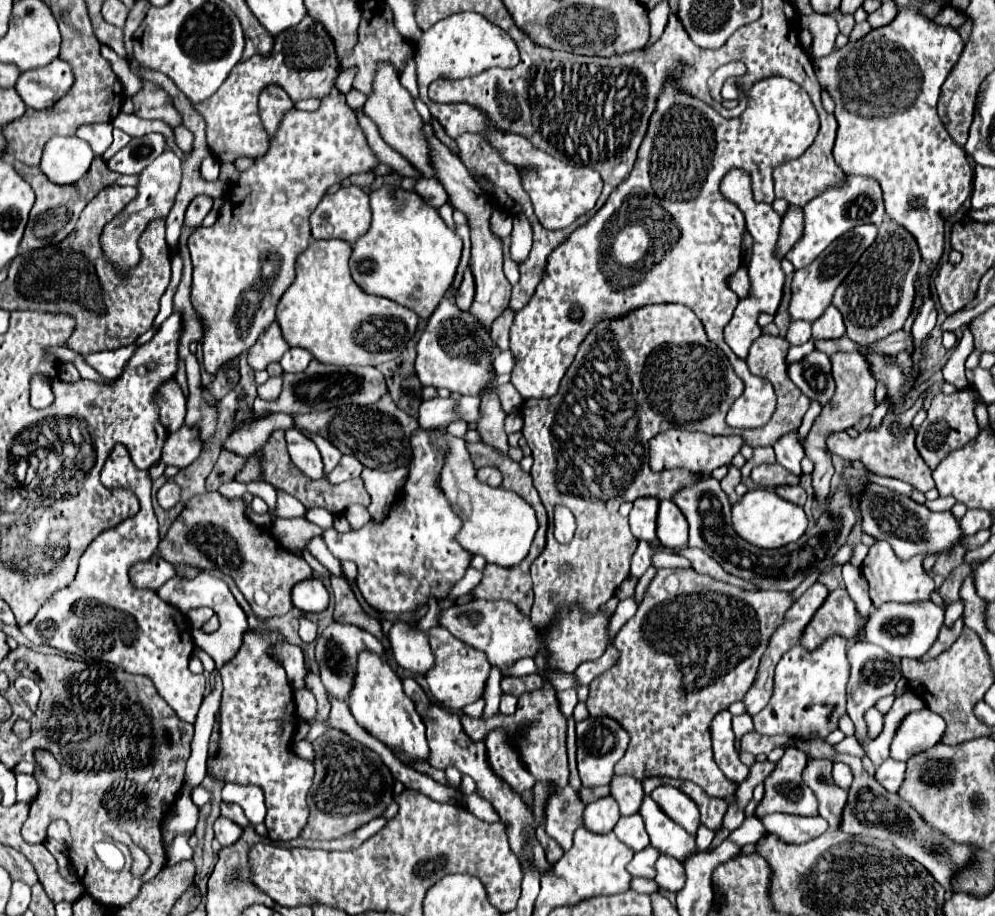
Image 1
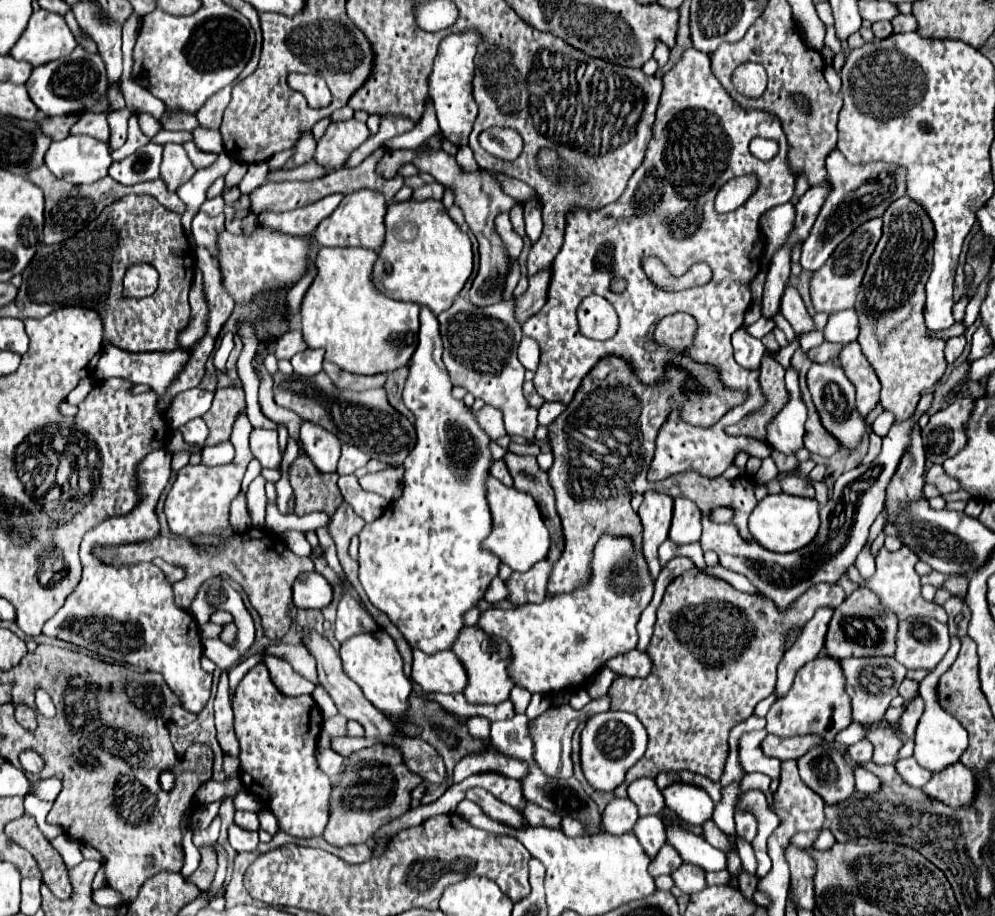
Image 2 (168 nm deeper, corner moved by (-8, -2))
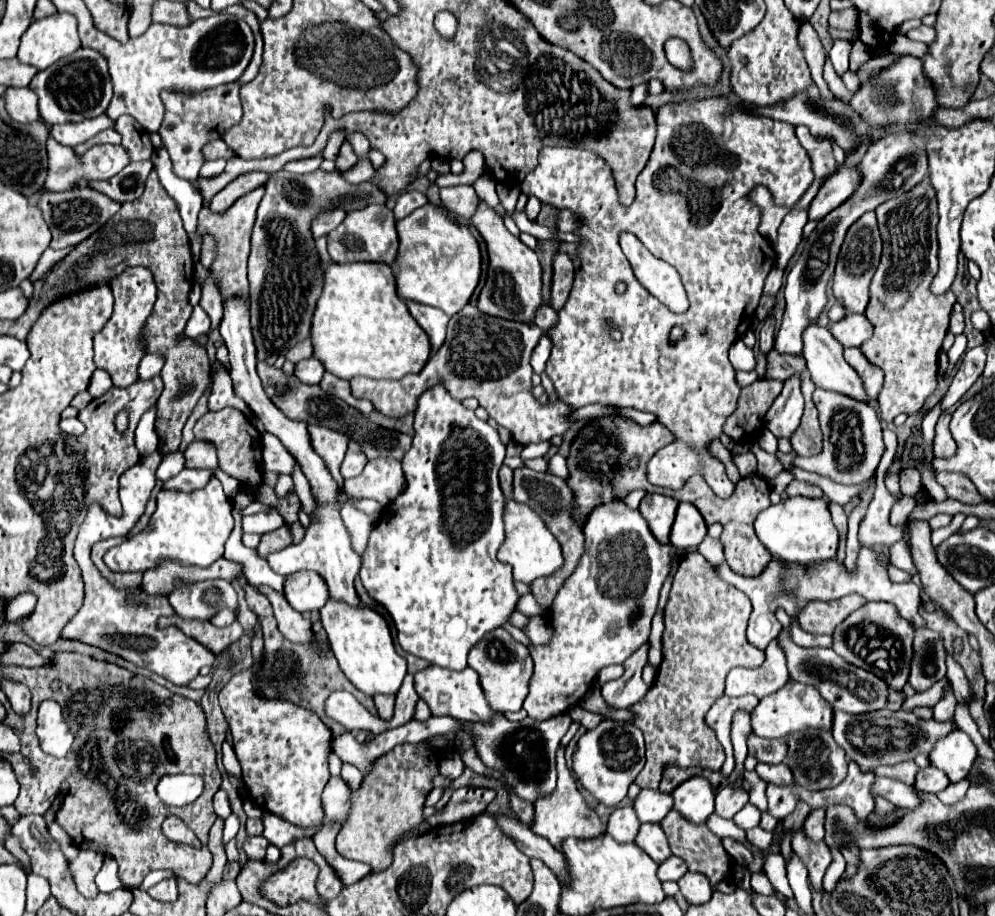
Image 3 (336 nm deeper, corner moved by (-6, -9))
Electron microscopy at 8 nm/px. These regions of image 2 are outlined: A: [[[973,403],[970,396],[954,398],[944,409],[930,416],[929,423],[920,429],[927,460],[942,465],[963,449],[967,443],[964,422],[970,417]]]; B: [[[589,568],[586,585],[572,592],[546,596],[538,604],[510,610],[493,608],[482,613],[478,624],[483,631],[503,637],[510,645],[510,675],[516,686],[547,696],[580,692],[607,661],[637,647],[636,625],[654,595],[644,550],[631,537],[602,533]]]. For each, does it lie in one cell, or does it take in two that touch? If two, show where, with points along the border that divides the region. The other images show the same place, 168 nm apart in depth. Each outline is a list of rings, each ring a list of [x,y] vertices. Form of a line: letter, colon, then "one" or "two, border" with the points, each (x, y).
A: one
B: one

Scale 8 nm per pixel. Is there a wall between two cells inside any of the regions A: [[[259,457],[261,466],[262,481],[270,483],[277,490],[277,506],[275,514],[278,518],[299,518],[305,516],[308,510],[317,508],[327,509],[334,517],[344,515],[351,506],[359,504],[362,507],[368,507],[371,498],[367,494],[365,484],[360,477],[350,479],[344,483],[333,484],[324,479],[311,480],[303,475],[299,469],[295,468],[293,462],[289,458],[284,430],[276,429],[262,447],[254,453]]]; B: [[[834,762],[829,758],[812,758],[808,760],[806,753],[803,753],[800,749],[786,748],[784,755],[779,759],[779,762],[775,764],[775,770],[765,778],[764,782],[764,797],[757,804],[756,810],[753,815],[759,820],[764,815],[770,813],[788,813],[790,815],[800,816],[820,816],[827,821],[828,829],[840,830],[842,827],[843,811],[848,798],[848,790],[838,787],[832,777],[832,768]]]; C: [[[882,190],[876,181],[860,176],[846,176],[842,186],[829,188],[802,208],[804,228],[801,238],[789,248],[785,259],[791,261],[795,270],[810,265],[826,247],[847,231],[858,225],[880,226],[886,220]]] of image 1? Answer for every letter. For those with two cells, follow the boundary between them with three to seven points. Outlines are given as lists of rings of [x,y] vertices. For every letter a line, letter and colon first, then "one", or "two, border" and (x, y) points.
A: two, border (277, 490), (283, 490), (291, 494), (308, 509)
B: two, border (808, 760), (807, 765), (803, 769), (802, 778), (818, 800), (819, 815)
C: one

